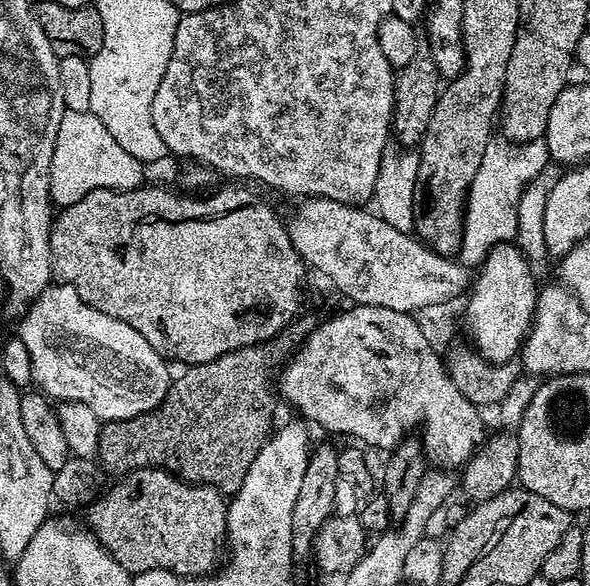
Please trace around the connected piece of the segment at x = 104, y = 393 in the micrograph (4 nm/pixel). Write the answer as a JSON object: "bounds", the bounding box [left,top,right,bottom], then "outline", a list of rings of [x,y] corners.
{"bounds":[16,284,172,423],"outline":[[[51,284],[30,302],[20,321],[22,326],[16,329],[16,333],[32,357],[33,384],[55,402],[84,403],[84,407],[92,407],[99,422],[105,423],[144,415],[166,398],[172,384],[172,373],[166,370],[168,365],[164,358],[151,347],[148,339],[144,339],[144,335],[140,335],[140,331],[136,331],[136,327],[128,327],[128,323],[112,319],[112,315],[104,315],[104,311],[96,311],[96,307],[84,303],[84,299],[76,295],[72,286]]]}

